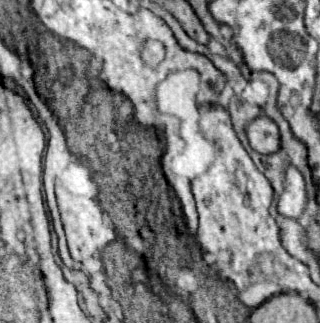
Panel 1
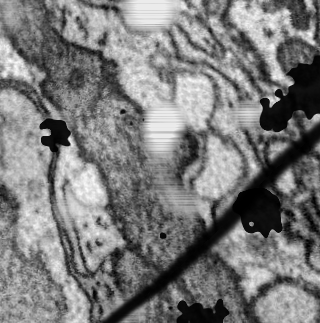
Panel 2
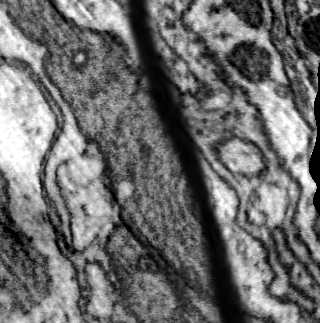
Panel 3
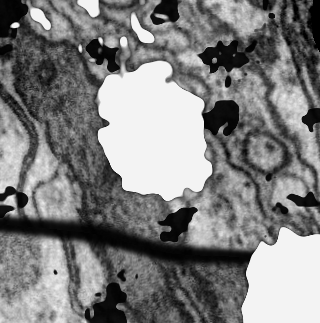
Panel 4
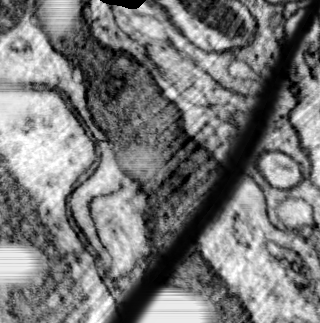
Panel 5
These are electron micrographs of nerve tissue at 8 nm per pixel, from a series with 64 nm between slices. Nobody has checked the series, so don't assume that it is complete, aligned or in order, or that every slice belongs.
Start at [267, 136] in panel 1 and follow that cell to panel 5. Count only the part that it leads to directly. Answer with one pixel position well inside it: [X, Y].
[280, 171]

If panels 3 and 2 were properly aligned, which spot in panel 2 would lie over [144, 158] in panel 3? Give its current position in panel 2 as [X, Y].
[147, 175]

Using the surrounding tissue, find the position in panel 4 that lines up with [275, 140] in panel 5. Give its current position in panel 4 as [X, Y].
[265, 124]

